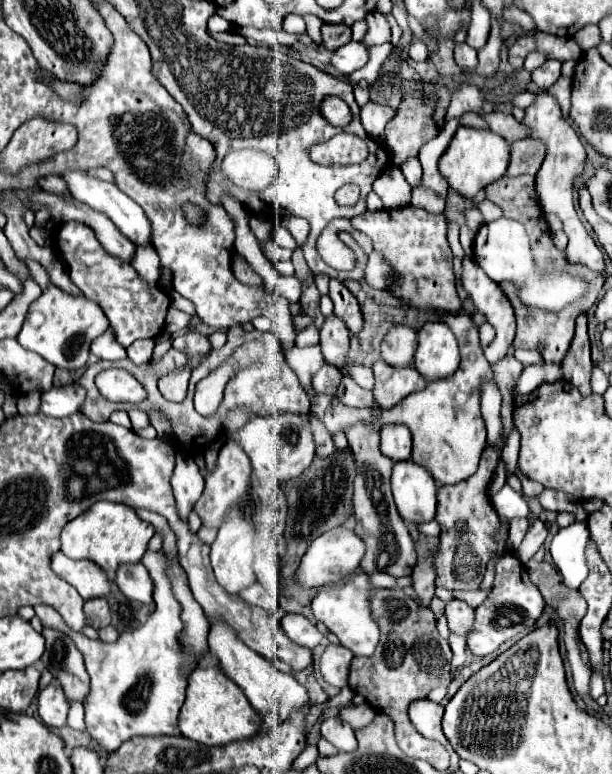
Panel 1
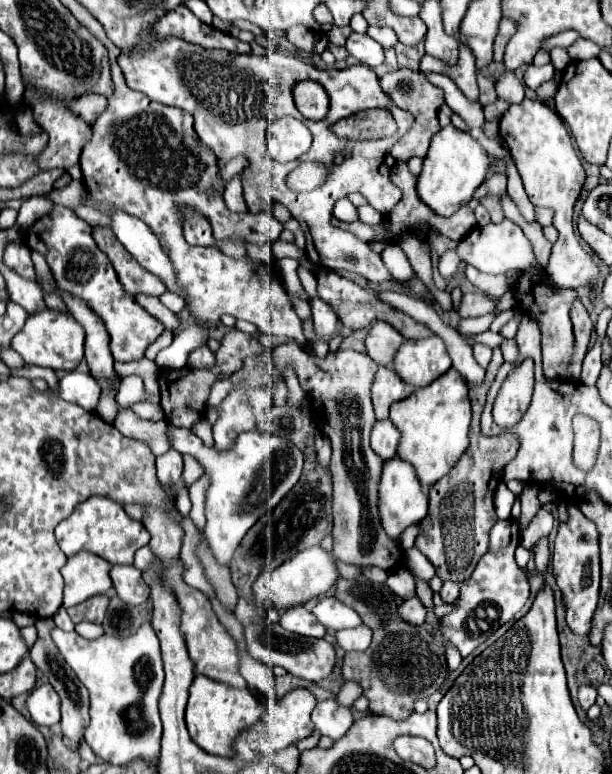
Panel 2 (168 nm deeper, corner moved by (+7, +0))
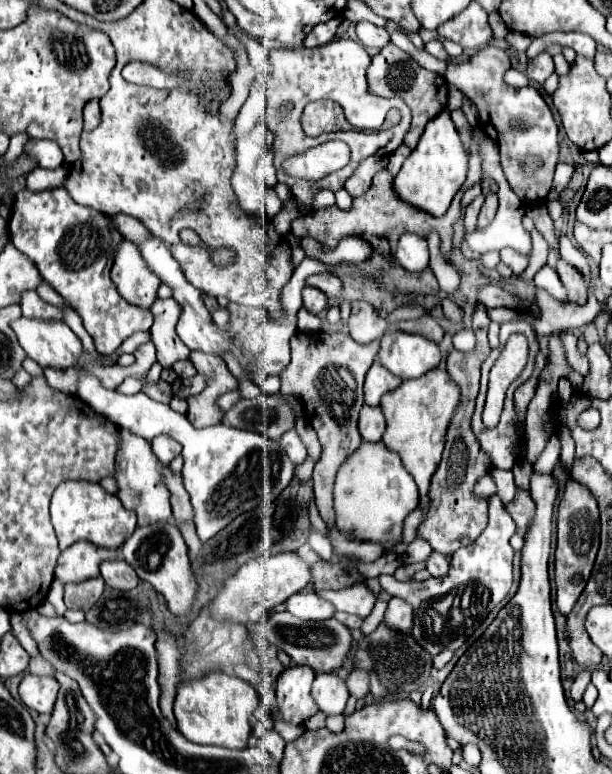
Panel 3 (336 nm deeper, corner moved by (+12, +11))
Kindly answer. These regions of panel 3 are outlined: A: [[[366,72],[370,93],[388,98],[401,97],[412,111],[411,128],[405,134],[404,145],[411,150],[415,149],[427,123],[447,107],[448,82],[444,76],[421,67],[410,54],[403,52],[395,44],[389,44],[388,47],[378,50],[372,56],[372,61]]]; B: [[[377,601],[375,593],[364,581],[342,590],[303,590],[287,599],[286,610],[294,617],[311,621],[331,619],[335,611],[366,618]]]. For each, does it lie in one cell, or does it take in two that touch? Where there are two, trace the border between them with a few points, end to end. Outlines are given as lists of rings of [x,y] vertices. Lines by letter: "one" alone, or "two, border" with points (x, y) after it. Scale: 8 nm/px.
A: one
B: two, border (317, 594), (329, 601), (336, 610)

